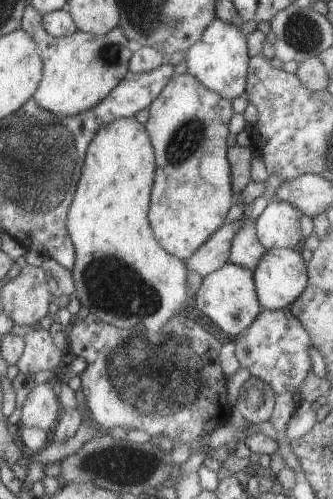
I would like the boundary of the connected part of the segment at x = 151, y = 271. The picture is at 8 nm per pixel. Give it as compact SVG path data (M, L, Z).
M135 116L116 119L92 139L67 214L75 248L75 294L92 316L119 329L142 323L151 332L160 332L190 300L186 263L162 249L149 221L155 170L154 147L145 125Z

